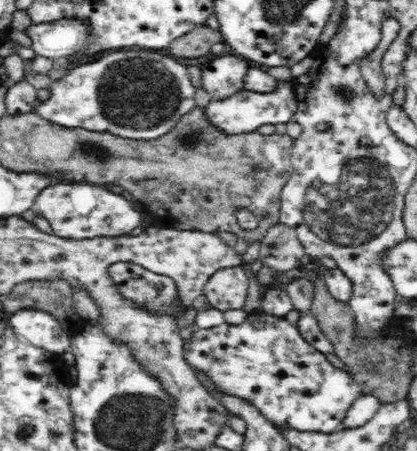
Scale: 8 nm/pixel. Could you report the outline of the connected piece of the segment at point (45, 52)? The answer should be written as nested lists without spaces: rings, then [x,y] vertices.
[[[61,18],[32,24],[25,33],[31,38],[31,49],[37,56],[55,61],[59,57],[71,59],[75,53],[81,53],[91,39],[91,26],[79,18]]]

